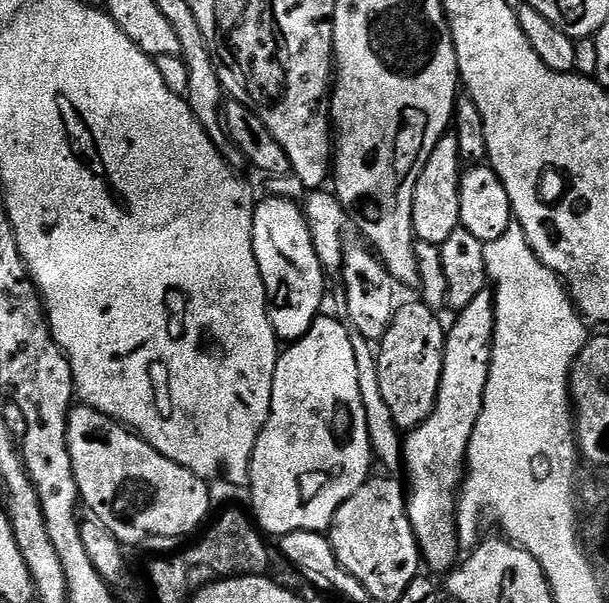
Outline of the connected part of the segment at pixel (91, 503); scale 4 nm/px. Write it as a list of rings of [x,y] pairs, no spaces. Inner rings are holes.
[[[78,404],[69,415],[69,450],[84,508],[103,519],[126,546],[137,545],[148,537],[196,534],[206,524],[205,516],[209,513],[206,478],[197,477],[167,459],[134,430],[87,404]]]

